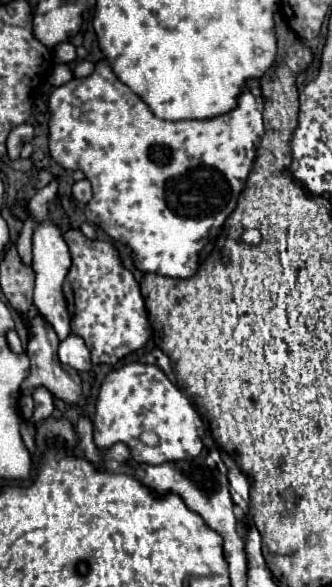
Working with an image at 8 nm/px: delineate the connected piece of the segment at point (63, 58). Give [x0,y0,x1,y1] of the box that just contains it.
[55,42,77,64]

